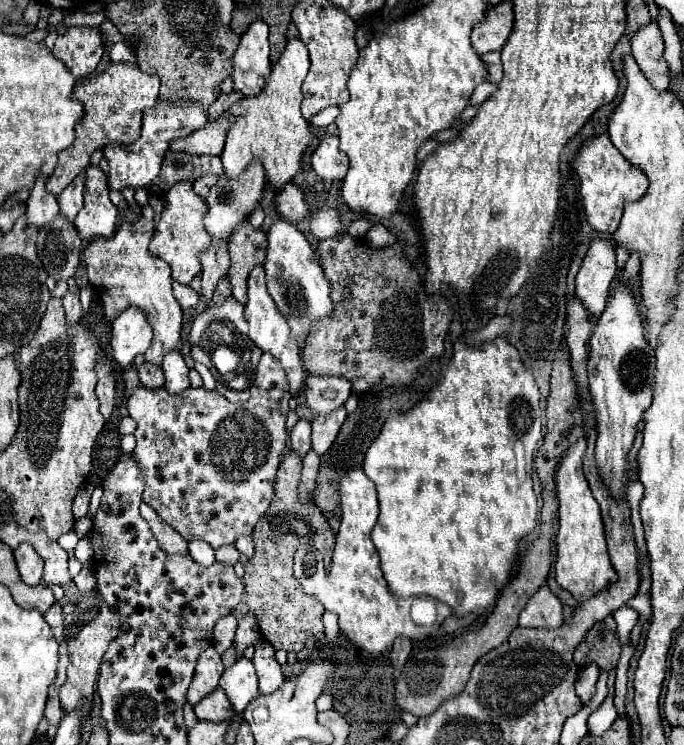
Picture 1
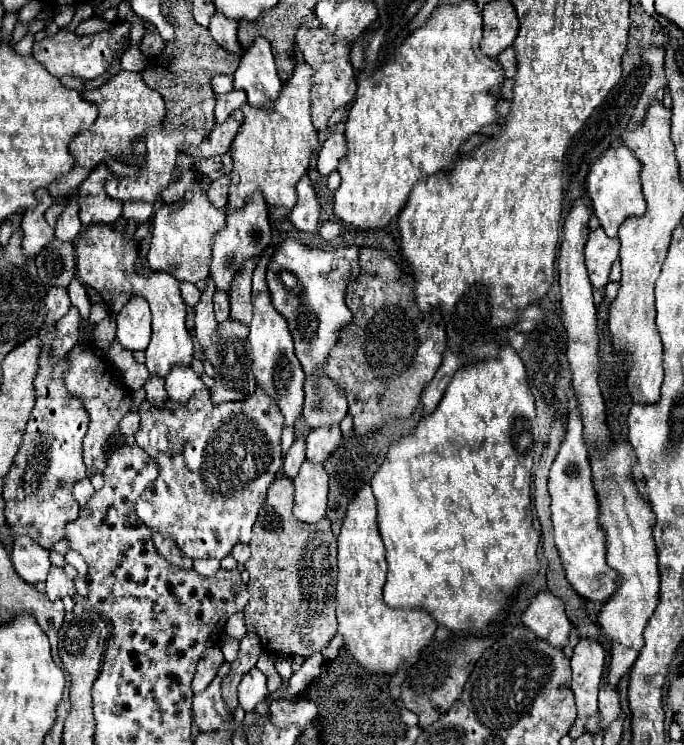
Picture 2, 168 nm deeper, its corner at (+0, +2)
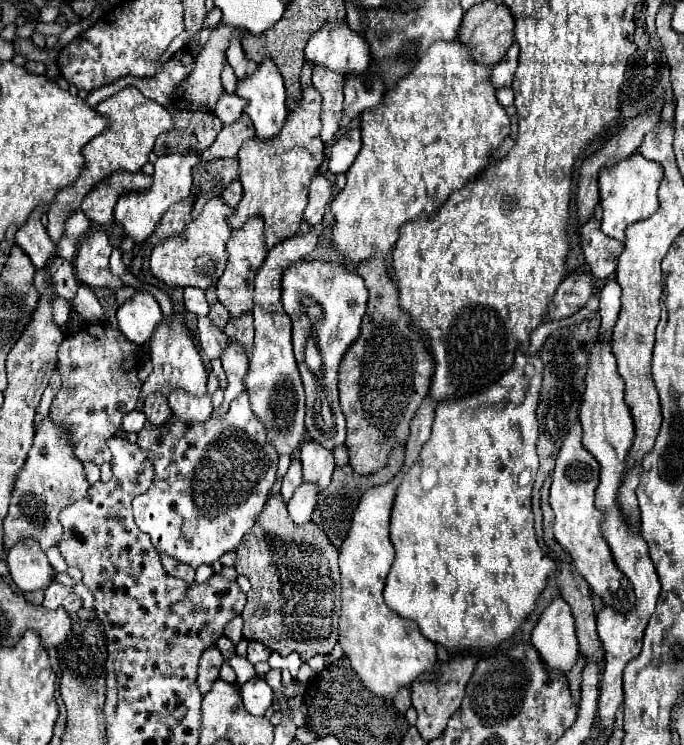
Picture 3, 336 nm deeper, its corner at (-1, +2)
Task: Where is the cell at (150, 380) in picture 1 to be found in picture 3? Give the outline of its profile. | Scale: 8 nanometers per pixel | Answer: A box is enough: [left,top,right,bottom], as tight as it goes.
[143,396,171,428]

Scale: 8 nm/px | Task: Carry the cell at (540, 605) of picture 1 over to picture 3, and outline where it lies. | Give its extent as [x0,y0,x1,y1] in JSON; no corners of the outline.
[531,598,579,676]

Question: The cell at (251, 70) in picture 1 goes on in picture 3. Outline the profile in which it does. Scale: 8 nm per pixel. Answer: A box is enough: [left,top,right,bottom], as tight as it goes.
[237,62,289,140]

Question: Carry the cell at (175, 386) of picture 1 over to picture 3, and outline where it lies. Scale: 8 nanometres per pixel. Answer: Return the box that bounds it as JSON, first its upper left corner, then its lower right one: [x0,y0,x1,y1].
[167,392,213,424]

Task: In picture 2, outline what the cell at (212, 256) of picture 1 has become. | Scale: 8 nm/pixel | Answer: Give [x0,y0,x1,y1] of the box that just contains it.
[194,278,218,346]

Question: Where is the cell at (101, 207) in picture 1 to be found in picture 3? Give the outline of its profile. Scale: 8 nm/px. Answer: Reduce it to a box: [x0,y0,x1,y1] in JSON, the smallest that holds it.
[81,172,153,224]

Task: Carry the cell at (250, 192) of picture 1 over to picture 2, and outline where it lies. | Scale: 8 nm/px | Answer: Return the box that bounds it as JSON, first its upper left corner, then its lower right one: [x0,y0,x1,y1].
[210,192,272,290]

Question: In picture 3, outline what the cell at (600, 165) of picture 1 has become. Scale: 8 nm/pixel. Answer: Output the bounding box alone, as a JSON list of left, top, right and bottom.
[599,154,663,240]

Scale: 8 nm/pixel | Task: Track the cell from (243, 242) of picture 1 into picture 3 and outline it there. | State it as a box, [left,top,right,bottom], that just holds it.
[223,312,253,358]

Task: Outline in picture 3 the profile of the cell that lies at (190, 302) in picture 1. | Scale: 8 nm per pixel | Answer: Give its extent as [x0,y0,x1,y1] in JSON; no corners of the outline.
[185,288,209,316]

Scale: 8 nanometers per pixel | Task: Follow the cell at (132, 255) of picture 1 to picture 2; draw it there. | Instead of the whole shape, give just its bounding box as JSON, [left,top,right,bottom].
[76,224,192,376]

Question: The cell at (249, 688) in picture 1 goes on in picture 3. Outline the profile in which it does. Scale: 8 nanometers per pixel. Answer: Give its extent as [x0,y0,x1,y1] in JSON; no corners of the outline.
[241,676,273,716]

